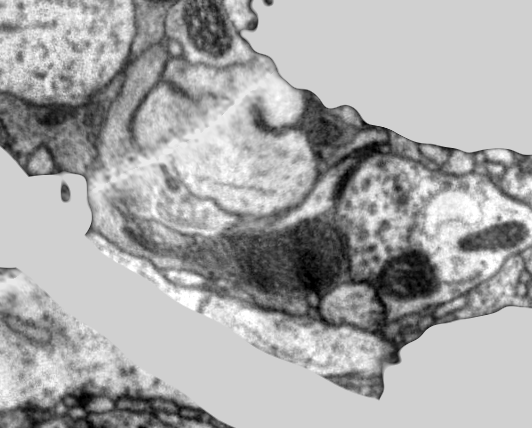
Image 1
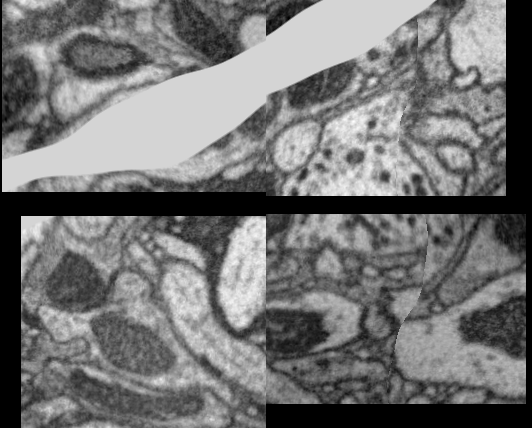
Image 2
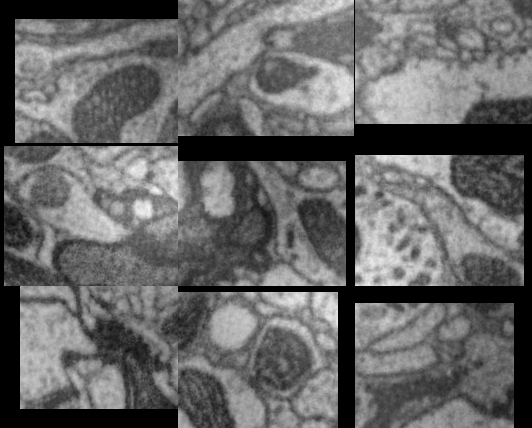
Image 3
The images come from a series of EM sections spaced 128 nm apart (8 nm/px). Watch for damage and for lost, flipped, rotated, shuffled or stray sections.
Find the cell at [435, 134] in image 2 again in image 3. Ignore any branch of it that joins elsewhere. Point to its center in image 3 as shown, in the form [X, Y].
[404, 360]

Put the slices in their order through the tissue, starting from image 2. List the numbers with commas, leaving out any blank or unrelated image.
2, 3, 1

